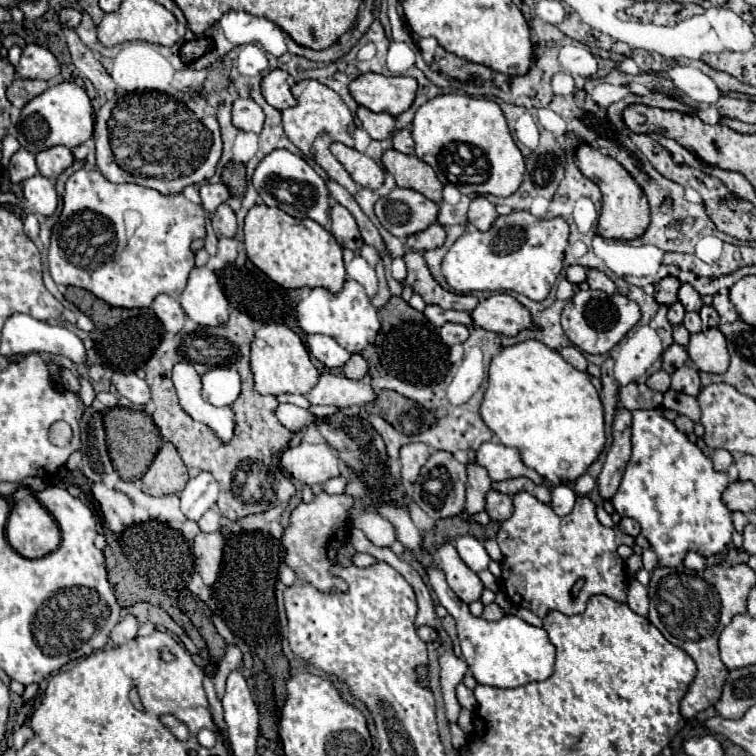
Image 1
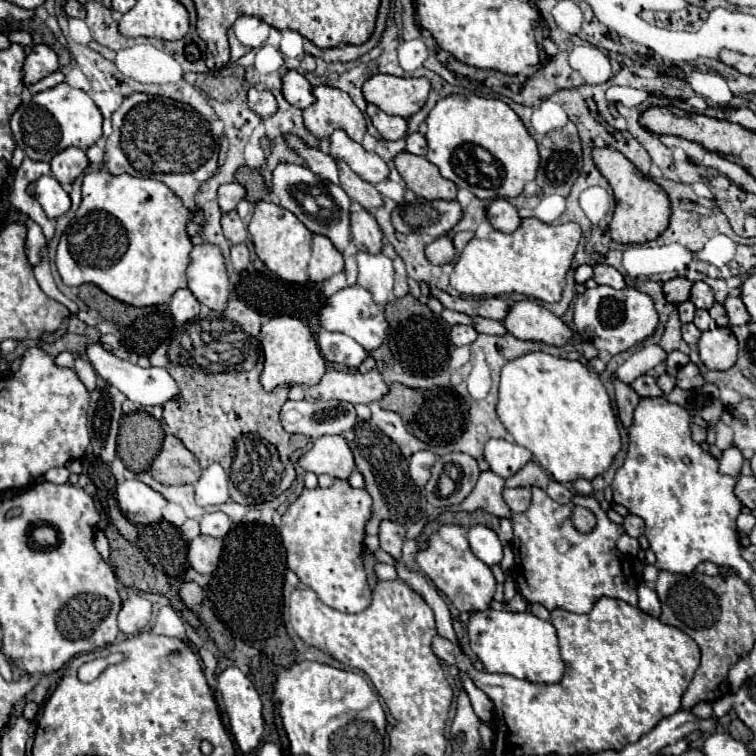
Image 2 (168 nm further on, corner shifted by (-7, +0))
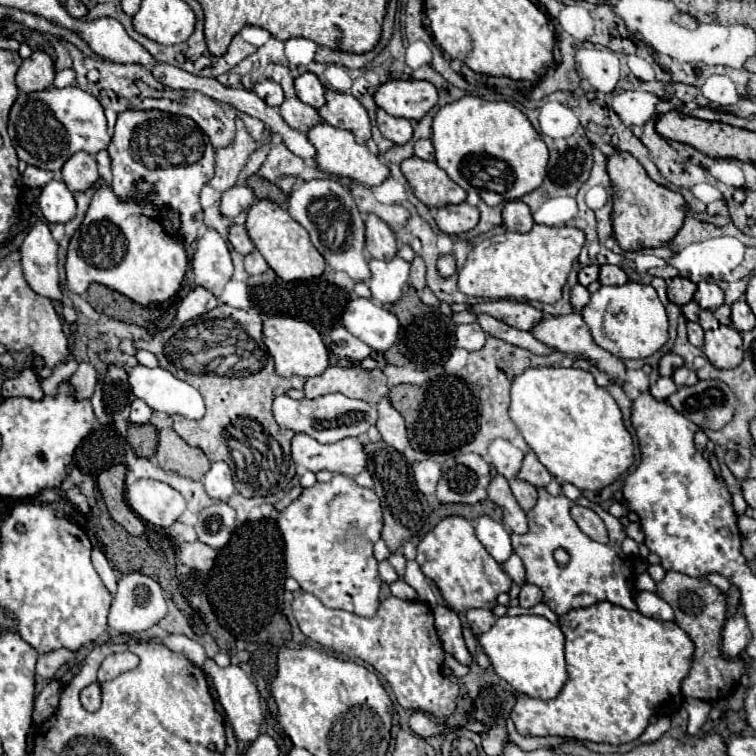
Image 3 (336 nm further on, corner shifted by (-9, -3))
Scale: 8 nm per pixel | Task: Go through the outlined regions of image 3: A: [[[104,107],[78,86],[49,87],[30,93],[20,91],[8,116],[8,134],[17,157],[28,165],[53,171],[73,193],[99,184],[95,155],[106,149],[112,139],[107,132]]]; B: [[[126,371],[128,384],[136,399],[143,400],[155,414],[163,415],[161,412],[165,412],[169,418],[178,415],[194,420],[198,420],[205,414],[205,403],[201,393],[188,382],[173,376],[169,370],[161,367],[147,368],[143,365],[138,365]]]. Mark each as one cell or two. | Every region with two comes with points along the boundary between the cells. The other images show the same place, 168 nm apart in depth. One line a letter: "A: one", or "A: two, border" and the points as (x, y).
A: two, border (94, 156), (83, 150), (77, 151), (60, 168), (59, 174)
B: one

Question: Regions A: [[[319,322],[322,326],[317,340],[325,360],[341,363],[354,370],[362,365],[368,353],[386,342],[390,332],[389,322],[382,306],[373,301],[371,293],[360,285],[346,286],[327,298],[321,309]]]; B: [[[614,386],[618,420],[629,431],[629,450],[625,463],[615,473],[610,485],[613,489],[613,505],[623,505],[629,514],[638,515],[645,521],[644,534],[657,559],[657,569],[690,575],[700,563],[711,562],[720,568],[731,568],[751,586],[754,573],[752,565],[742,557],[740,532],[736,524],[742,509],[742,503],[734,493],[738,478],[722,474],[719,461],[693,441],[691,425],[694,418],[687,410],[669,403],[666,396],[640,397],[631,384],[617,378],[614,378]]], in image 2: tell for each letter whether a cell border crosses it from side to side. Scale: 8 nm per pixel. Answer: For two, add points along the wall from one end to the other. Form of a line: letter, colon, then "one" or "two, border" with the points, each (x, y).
A: two, border (321, 328), (348, 334), (367, 354)
B: two, border (640, 397), (632, 411), (632, 421), (628, 428)

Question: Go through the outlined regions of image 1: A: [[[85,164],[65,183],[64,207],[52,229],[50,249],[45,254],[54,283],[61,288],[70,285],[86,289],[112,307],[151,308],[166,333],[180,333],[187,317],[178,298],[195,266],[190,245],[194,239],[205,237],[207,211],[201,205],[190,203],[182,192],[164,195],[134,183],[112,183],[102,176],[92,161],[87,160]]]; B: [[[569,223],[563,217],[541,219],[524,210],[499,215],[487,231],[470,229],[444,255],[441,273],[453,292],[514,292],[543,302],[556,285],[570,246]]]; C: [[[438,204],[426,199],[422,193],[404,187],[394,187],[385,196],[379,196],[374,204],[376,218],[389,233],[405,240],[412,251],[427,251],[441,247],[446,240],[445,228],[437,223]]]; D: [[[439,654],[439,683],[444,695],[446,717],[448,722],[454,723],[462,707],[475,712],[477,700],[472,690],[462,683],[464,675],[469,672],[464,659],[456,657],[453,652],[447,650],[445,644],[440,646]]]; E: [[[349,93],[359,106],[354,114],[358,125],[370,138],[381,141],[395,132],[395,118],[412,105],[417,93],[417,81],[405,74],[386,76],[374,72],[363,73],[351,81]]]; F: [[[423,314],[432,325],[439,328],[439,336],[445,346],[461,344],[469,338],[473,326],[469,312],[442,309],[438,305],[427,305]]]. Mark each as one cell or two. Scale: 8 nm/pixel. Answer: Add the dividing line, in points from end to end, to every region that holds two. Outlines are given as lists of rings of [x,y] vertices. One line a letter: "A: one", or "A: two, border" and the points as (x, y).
A: two, border (177, 299), (169, 294), (160, 293), (153, 299), (151, 307)
B: one
C: two, border (436, 222), (432, 222), (423, 229), (413, 232), (404, 239)
D: two, border (461, 682), (455, 687), (455, 697), (461, 707)
E: two, border (359, 106), (365, 106), (375, 112), (388, 112), (394, 118)
F: two, border (439, 328), (448, 321), (464, 324), (469, 329)

